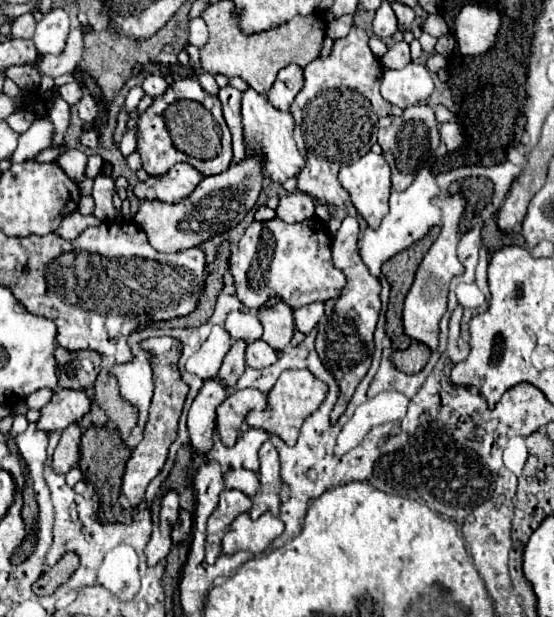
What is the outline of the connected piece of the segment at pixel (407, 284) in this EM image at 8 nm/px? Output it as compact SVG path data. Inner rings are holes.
M433 226L425 238L421 238L407 250L395 254L391 260L387 260L383 264L383 274L391 282L391 298L389 298L389 310L387 310L387 334L391 336L393 344L399 350L405 350L411 342L401 328L401 304L413 284L413 276L417 272L419 262L423 260L425 252L429 250L429 246L433 244L433 240L437 238L439 232L441 232L441 228Z

